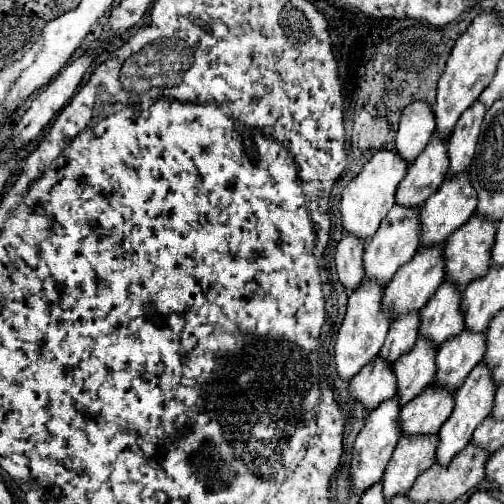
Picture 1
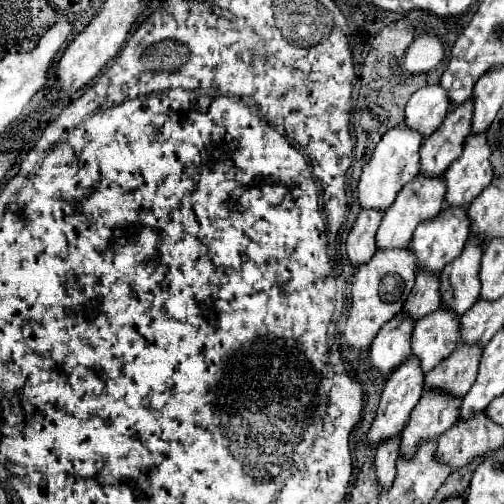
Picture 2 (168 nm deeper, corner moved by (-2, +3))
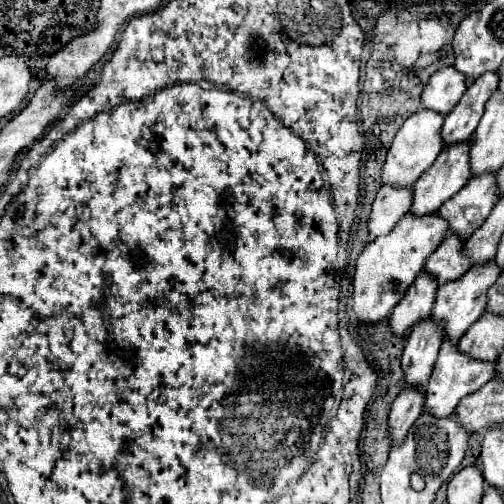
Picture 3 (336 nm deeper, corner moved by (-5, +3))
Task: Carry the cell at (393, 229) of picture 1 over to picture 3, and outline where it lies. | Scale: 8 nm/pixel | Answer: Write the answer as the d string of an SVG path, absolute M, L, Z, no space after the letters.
M468 143L464 145L452 145L442 149L440 157L434 161L434 165L424 171L416 185L412 187L412 205L410 205L410 215L414 217L424 217L424 215L432 215L440 209L440 205L444 201L448 201L452 195L456 195L464 185L468 183Z

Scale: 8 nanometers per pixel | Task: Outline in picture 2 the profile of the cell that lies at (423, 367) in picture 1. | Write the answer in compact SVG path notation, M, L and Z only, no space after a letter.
M437 309L435 313L429 313L415 323L411 345L413 355L421 359L421 367L425 373L453 353L459 341L459 329L459 317L453 317L453 313L445 313L445 309Z

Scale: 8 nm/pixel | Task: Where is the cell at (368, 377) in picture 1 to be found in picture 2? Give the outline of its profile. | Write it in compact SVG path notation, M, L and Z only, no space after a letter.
M401 313L381 327L381 333L377 333L369 349L371 365L377 367L379 373L389 375L401 361L411 355L409 337L413 333L413 327L415 321L409 321L409 317L401 317Z

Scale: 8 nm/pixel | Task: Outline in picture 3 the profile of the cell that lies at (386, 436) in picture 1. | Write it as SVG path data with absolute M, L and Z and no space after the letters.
M428 321L416 325L412 337L406 339L402 353L402 371L406 387L420 389L428 383L438 351L440 351L440 333L436 333L436 329L428 325Z

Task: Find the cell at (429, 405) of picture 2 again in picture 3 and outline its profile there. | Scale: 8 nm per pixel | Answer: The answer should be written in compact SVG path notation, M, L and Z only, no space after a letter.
M448 345L440 347L440 355L436 359L434 365L434 373L428 381L428 387L424 391L424 413L436 417L436 419L444 419L450 417L456 409L456 405L472 395L474 391L478 391L482 385L486 385L488 373L492 373L492 363L480 363L480 361L468 361L468 357L460 357L460 353L456 353L456 349L448 349Z

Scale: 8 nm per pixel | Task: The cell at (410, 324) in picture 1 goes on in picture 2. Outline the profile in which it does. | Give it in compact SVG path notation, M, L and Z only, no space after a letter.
M417 273L415 287L407 297L403 309L415 321L425 317L427 313L437 311L441 307L441 293L437 293L439 287L441 287L441 275L433 277L433 273Z

